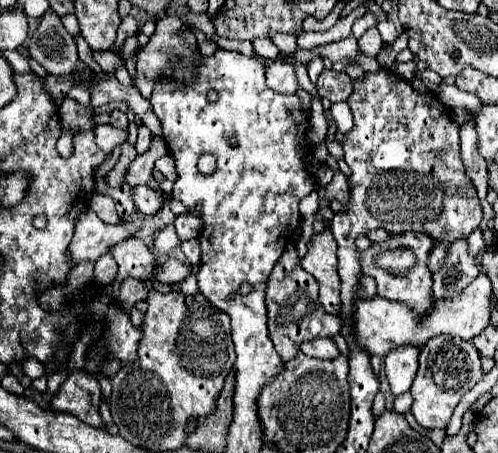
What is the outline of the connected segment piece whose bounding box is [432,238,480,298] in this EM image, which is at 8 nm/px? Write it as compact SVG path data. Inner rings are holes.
M460 238L448 246L448 256L440 268L432 276L432 292L436 298L454 296L458 290L468 286L480 274L476 260L468 254L466 238Z

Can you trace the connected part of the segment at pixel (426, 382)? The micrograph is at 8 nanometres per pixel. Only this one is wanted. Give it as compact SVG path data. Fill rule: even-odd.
M436 336L432 338L422 350L420 350L420 368L414 378L414 384L410 388L410 394L414 398L412 414L416 422L422 428L434 430L434 428L446 428L450 422L450 416L462 396L478 382L482 380L482 368L480 368L480 354L478 350L460 338L450 336Z

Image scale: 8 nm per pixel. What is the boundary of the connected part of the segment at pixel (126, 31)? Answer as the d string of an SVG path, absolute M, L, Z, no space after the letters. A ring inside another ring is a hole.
M126 16L118 28L118 38L116 44L120 46L128 36L136 36L138 34L138 22L134 20L134 16Z

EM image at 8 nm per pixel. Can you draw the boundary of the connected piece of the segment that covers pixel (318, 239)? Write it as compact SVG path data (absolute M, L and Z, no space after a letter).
M324 230L322 234L312 236L308 244L308 252L300 260L300 266L316 278L320 286L318 298L324 310L328 314L338 316L340 314L340 276L336 270L336 246L330 230Z

